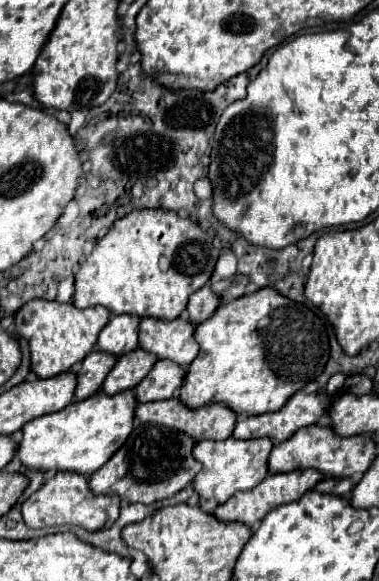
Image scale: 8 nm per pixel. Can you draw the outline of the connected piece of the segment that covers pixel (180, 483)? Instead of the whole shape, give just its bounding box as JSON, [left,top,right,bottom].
[91,422,203,504]

